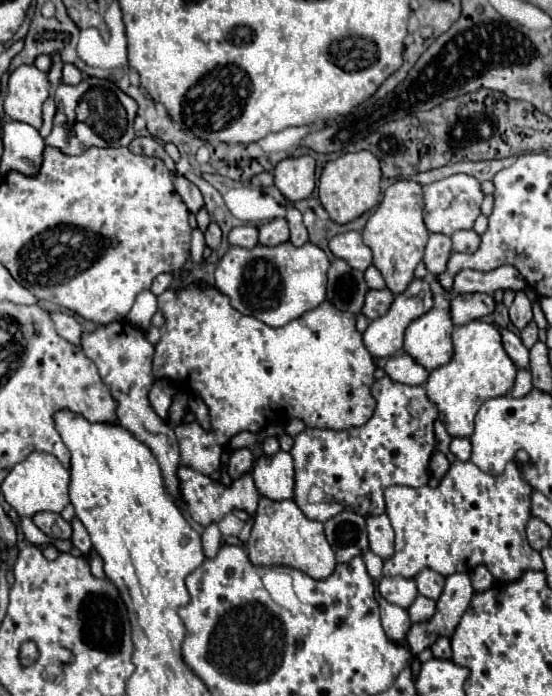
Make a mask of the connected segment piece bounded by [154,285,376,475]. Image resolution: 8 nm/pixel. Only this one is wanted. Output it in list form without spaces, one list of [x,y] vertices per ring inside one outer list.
[[[190,285],[186,289],[180,289],[180,291],[172,291],[168,289],[166,293],[162,293],[162,297],[158,297],[158,307],[160,311],[164,313],[166,317],[166,323],[160,327],[160,343],[156,345],[156,355],[154,355],[154,377],[168,377],[168,379],[174,379],[174,381],[180,381],[180,377],[186,377],[188,385],[202,395],[202,399],[206,401],[208,409],[210,409],[210,419],[212,419],[212,431],[206,433],[198,423],[190,423],[190,425],[178,425],[176,427],[176,439],[180,443],[180,459],[184,465],[190,465],[192,469],[198,469],[200,473],[206,473],[206,475],[212,475],[218,467],[220,467],[220,449],[230,441],[232,435],[240,433],[240,431],[260,431],[262,427],[266,427],[268,423],[276,421],[276,419],[282,419],[286,415],[286,423],[290,419],[300,419],[304,421],[306,427],[318,427],[318,429],[332,429],[332,431],[344,431],[344,429],[350,429],[350,427],[362,427],[370,421],[370,417],[374,415],[374,409],[376,409],[376,401],[370,393],[370,387],[374,383],[374,359],[372,355],[368,353],[368,349],[364,347],[362,343],[362,333],[358,333],[356,329],[356,317],[354,313],[348,313],[348,311],[340,311],[336,309],[330,301],[324,301],[322,305],[318,305],[316,309],[304,313],[302,317],[290,321],[288,325],[284,325],[282,329],[270,329],[268,325],[264,325],[262,321],[250,317],[250,315],[242,315],[238,313],[226,295],[218,293],[214,287],[208,287],[208,289],[200,289],[196,285]]]

